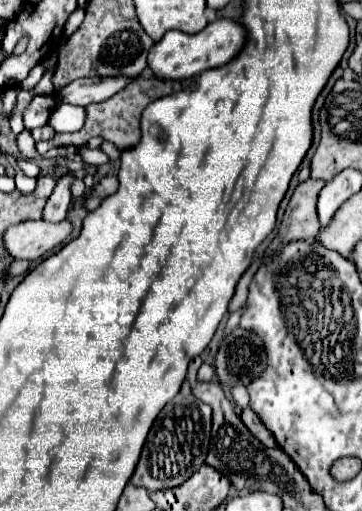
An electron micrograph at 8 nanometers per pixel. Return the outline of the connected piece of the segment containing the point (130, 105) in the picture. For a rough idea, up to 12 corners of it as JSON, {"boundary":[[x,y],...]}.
{"boundary":[[137,79],[113,99],[87,105],[77,133],[55,133],[39,153],[103,135],[135,147],[151,101],[183,89],[175,79]]}

